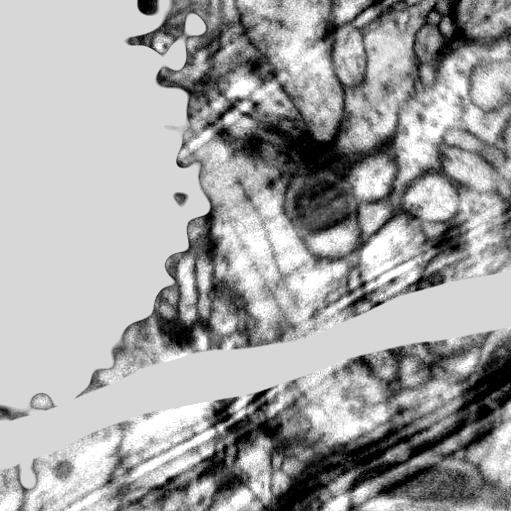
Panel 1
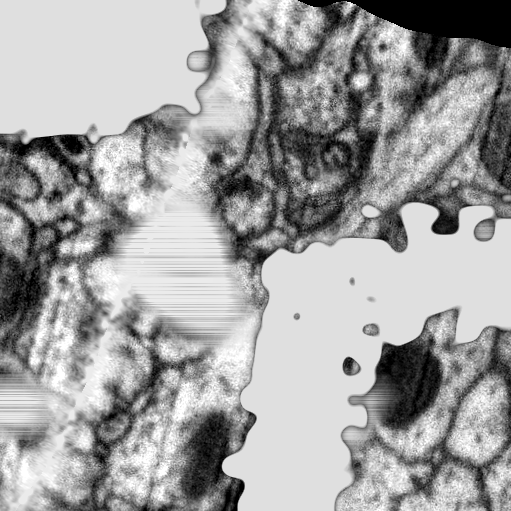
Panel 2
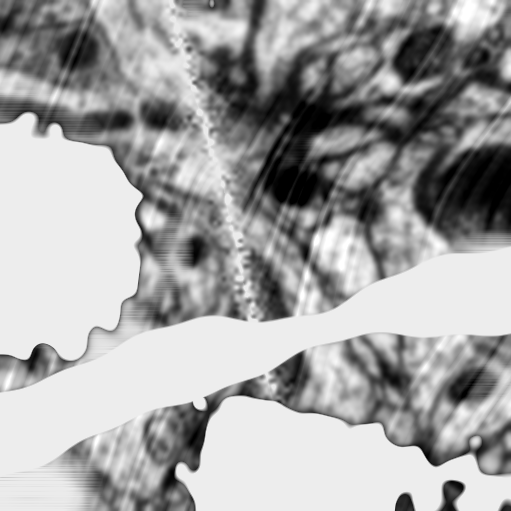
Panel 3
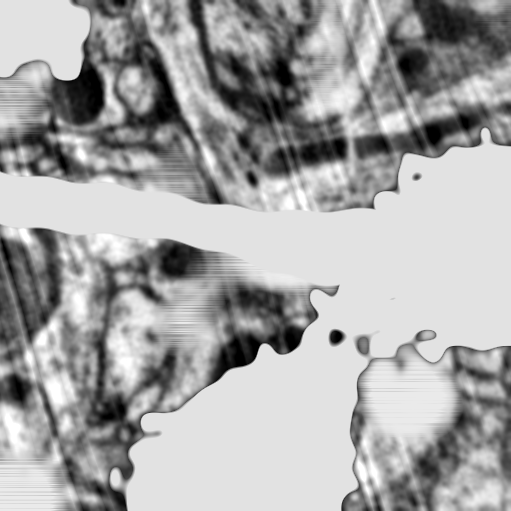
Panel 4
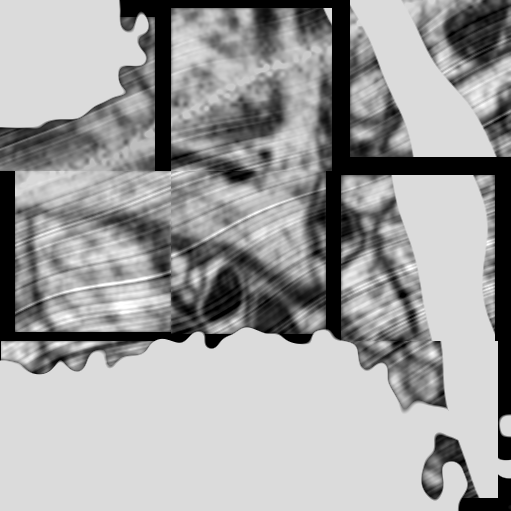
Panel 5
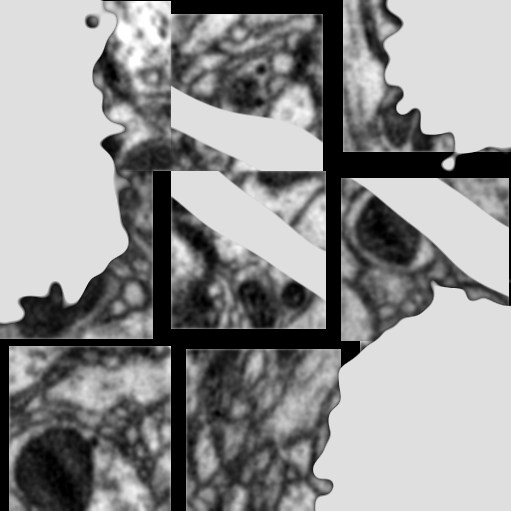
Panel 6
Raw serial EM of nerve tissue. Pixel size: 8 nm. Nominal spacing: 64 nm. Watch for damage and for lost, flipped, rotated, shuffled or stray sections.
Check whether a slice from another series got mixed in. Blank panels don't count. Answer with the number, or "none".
6

